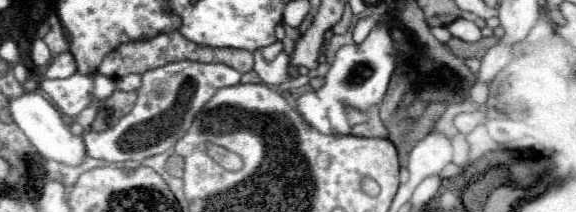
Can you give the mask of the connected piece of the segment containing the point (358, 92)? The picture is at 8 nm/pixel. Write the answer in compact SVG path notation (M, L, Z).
M379 24L371 30L371 34L361 44L339 48L335 62L331 64L325 76L323 88L303 94L297 100L297 108L301 116L323 134L351 134L345 108L351 106L365 112L371 106L379 104L389 88L389 80L395 68L397 68L397 44L391 36L391 28L387 24Z

